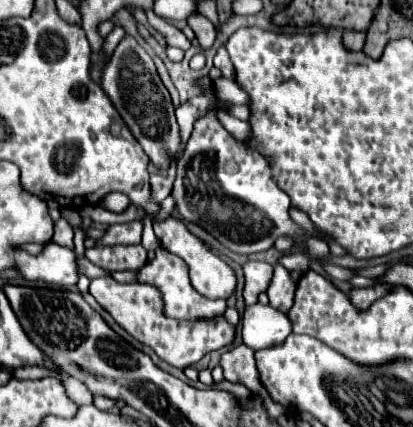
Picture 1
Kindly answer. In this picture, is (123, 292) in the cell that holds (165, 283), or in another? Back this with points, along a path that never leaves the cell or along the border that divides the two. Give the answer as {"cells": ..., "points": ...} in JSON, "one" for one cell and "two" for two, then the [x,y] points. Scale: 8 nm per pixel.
{"cells":"two","points":[[136,283],[155,287],[161,293],[164,313],[172,319],[195,321],[224,316]]}

